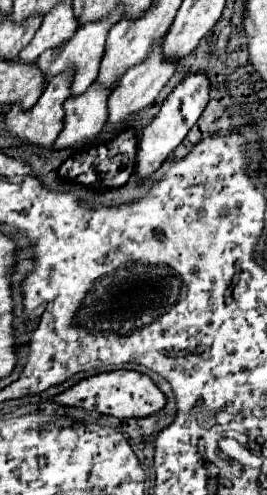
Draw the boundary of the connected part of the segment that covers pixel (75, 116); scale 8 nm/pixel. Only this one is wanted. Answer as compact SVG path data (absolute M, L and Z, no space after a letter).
M93 84L79 98L67 98L63 108L65 108L63 130L59 132L53 146L57 150L71 148L75 144L79 148L87 148L97 140L97 134L103 130L103 118L107 118L107 90L95 90L95 84Z

